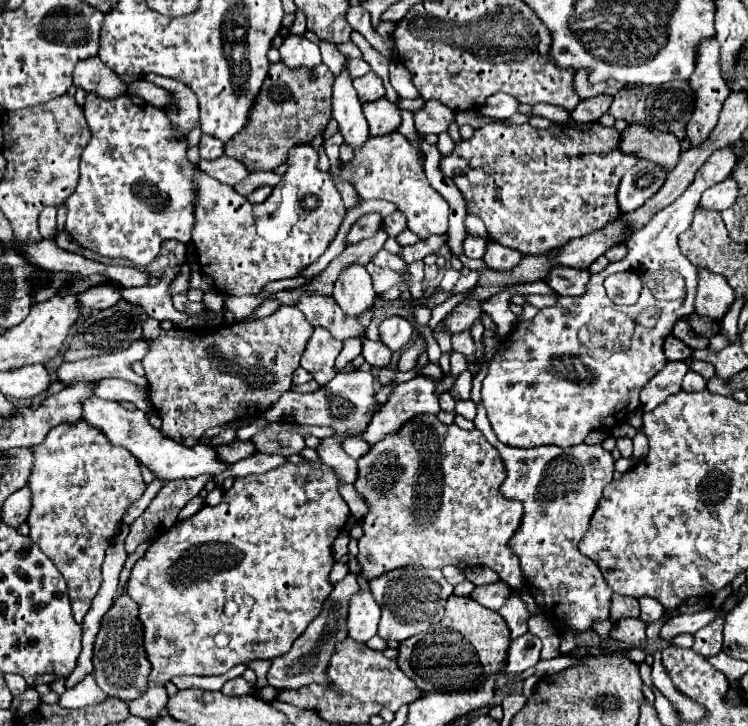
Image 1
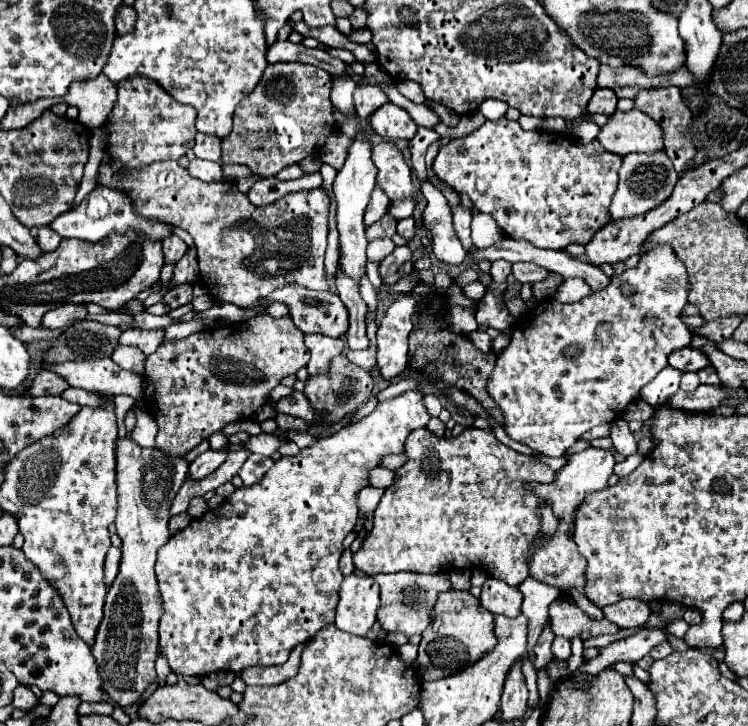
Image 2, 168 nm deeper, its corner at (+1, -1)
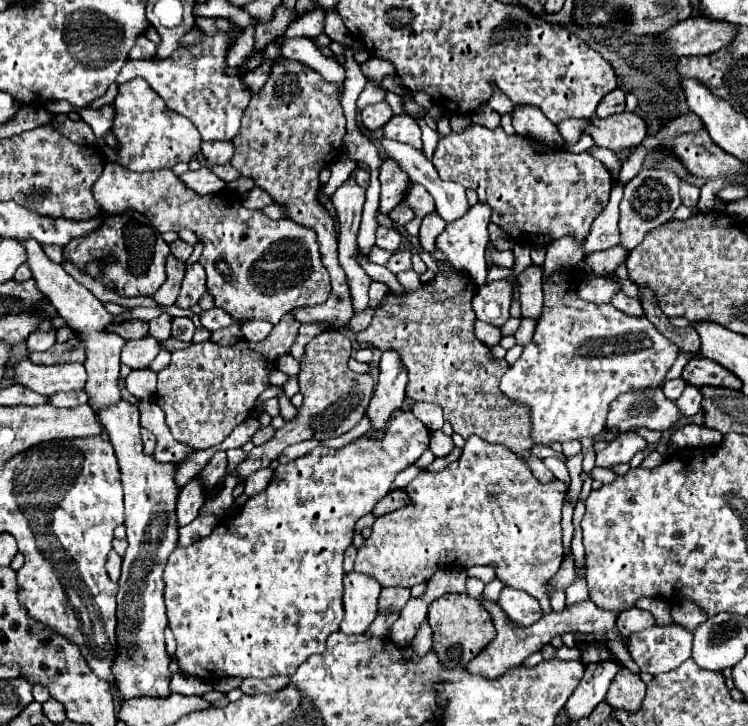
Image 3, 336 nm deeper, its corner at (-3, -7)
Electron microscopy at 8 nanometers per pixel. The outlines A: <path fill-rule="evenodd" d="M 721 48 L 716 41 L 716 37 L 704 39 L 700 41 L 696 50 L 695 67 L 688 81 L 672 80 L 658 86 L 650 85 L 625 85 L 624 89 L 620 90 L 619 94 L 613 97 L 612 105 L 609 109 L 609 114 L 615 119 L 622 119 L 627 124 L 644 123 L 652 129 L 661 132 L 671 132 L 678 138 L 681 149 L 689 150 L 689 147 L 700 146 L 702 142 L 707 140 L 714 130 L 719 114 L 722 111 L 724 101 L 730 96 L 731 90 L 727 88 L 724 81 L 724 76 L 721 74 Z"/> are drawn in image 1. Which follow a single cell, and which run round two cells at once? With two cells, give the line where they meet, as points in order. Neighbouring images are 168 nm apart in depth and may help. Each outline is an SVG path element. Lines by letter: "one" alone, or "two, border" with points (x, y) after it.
A: two, border (687, 81), (689, 89), (694, 96), (691, 115), (685, 126), (690, 145)

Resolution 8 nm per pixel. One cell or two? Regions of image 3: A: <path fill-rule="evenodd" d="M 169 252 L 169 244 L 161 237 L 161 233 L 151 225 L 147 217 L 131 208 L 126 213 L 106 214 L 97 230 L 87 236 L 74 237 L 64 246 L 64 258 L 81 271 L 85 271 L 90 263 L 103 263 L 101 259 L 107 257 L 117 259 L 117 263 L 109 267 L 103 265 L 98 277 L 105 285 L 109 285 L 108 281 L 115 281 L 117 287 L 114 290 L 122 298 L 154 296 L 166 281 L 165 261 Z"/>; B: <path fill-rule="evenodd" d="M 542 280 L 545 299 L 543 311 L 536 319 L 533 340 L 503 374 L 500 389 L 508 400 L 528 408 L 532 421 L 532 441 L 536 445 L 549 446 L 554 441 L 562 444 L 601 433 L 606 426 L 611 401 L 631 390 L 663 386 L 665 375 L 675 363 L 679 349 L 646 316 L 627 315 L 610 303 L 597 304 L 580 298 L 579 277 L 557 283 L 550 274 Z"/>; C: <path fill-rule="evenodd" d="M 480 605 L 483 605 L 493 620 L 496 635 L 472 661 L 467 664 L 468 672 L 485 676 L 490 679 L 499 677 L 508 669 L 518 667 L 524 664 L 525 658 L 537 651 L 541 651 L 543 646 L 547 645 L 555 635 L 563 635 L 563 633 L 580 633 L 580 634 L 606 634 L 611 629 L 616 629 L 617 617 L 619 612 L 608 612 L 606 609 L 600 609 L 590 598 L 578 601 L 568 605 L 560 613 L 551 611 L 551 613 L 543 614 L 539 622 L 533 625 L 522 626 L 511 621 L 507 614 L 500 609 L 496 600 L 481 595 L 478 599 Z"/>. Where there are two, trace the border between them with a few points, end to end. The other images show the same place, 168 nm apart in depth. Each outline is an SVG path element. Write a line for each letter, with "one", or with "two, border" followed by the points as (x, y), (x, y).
A: one
B: one
C: one

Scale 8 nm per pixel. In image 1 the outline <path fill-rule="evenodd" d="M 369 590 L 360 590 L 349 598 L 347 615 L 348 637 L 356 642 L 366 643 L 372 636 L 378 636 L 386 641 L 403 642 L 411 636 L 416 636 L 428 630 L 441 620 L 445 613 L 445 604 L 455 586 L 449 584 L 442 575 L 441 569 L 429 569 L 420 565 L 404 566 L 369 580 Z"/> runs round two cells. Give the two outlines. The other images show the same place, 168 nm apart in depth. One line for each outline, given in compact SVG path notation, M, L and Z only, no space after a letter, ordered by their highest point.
M420 565L404 566L369 580L369 590L381 607L381 618L377 634L386 641L403 642L428 630L441 620L445 613L445 604L455 586L449 584L441 569L429 569Z
M360 590L349 598L347 615L348 637L356 642L366 643L377 635L381 618L381 607L378 606L371 590Z

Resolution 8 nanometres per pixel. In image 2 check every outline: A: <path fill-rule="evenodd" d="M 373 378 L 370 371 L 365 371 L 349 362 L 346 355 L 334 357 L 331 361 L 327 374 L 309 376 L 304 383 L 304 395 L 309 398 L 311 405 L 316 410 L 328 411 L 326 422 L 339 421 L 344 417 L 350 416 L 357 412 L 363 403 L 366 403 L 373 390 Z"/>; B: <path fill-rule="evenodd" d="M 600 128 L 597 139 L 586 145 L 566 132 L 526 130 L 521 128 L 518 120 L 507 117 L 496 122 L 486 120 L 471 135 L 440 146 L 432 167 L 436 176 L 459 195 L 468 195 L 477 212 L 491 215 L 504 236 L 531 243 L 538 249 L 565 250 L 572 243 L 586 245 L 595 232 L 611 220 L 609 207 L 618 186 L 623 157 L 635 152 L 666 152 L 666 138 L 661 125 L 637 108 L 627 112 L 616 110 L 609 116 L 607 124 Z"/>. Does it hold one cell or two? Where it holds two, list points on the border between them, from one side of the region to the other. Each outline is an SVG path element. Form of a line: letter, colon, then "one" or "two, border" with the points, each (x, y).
A: one
B: two, border (596, 139), (606, 150), (622, 157)

